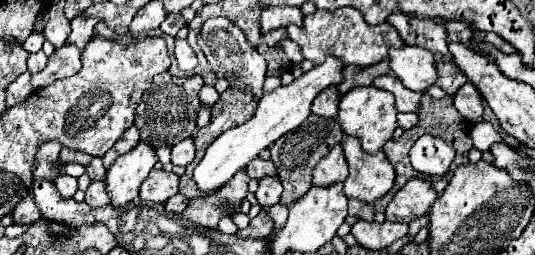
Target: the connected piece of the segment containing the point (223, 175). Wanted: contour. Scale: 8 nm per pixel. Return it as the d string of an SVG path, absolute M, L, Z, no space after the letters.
M328 57L322 65L314 65L300 79L296 79L292 85L278 87L272 93L264 93L264 97L258 101L256 113L246 123L224 131L206 149L202 161L194 169L194 181L196 181L198 191L206 193L206 195L212 191L218 191L242 167L246 167L252 159L256 159L262 149L270 147L284 133L300 127L306 121L306 117L310 115L310 103L314 101L316 93L320 93L322 89L326 89L330 85L338 85L338 81L342 81L342 67L344 65L338 65L338 61L334 61L334 57Z

